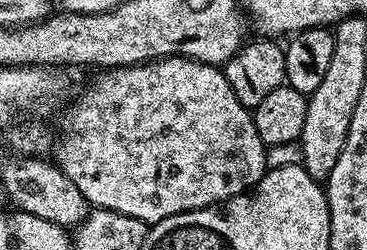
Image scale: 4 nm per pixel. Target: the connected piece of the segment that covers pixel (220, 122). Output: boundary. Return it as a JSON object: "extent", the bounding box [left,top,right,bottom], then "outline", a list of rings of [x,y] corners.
{"extent":[52,55,267,225],"outline":[[[173,55],[167,59],[154,59],[151,63],[135,63],[133,67],[111,67],[95,75],[98,76],[95,77],[90,92],[80,96],[78,104],[63,117],[62,136],[59,139],[57,136],[56,150],[53,152],[55,155],[52,155],[53,162],[63,171],[64,176],[80,189],[91,208],[103,207],[121,215],[136,217],[141,223],[153,225],[164,217],[172,217],[185,211],[199,211],[202,207],[212,207],[223,203],[225,199],[231,199],[234,195],[241,195],[258,184],[266,174],[267,146],[262,142],[260,133],[256,133],[251,108],[236,101],[236,93],[232,93],[232,85],[228,85],[225,70],[219,69],[215,64]]]}

